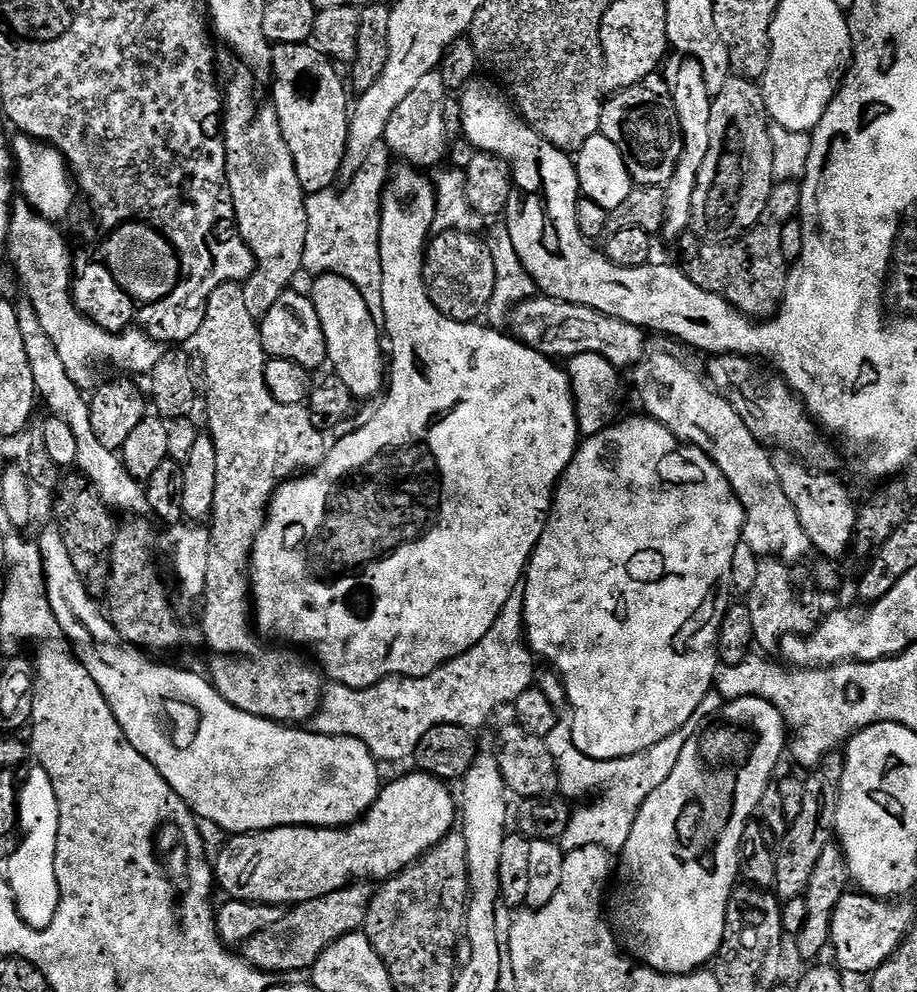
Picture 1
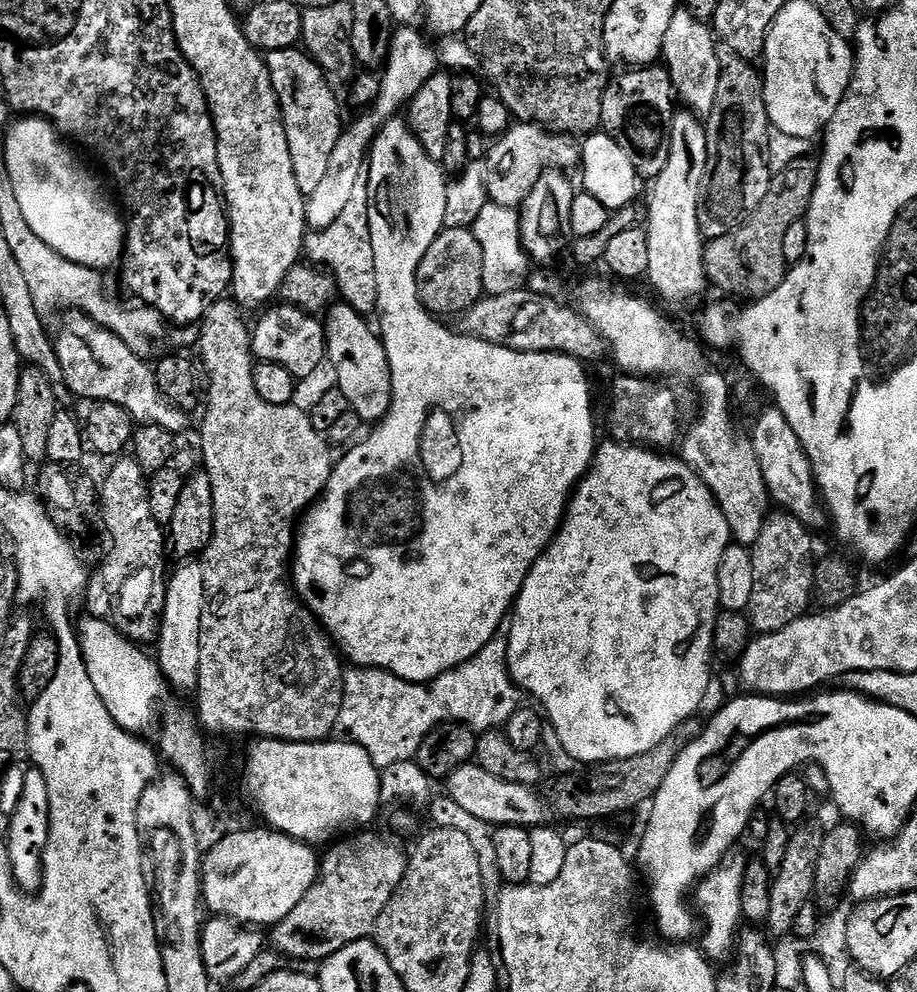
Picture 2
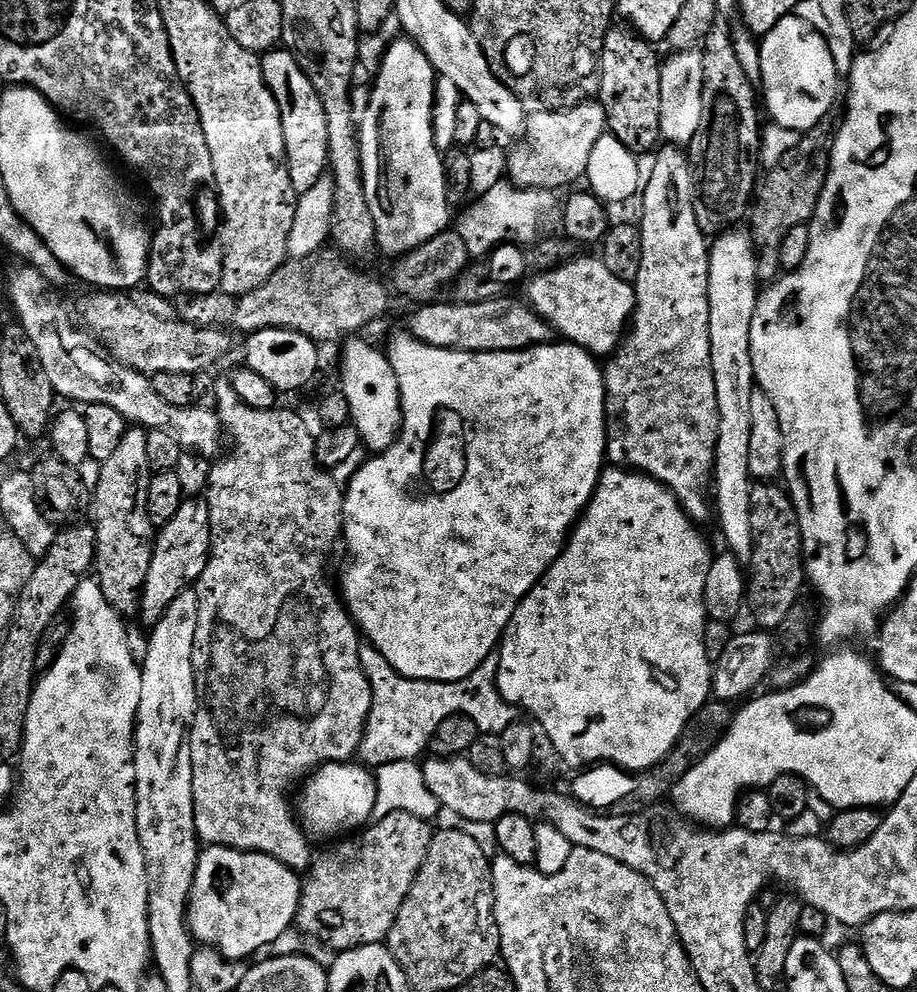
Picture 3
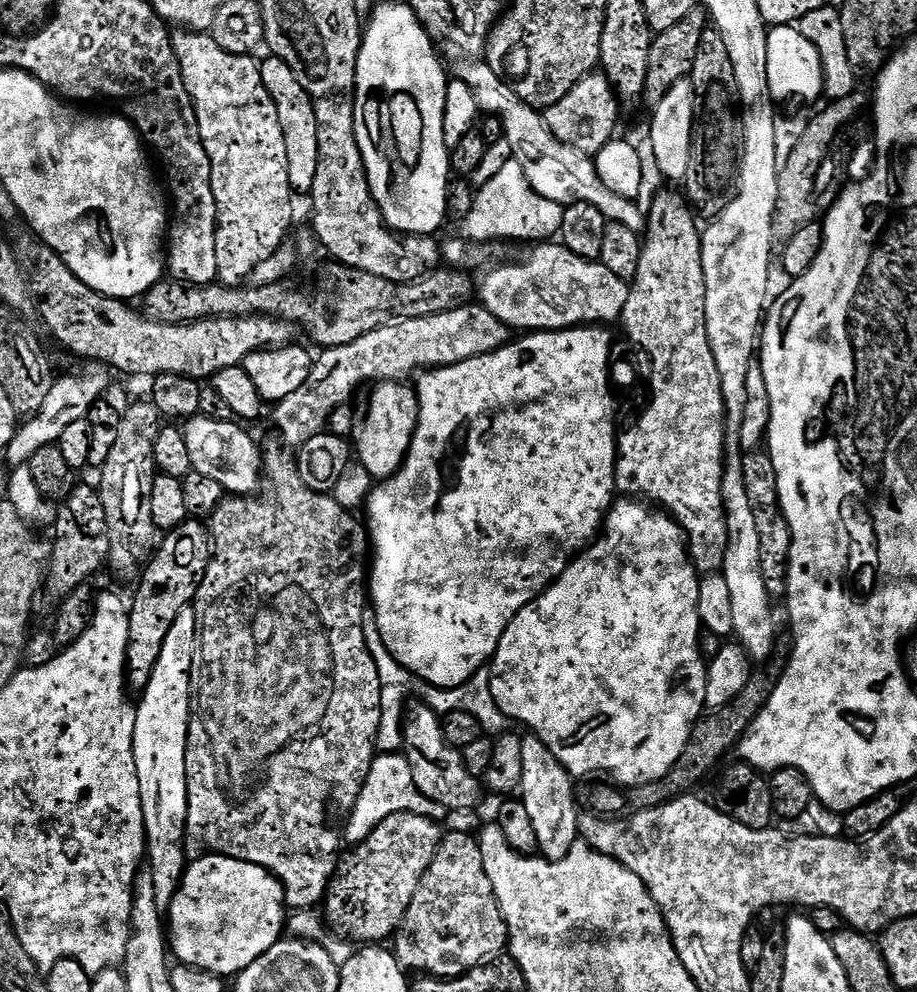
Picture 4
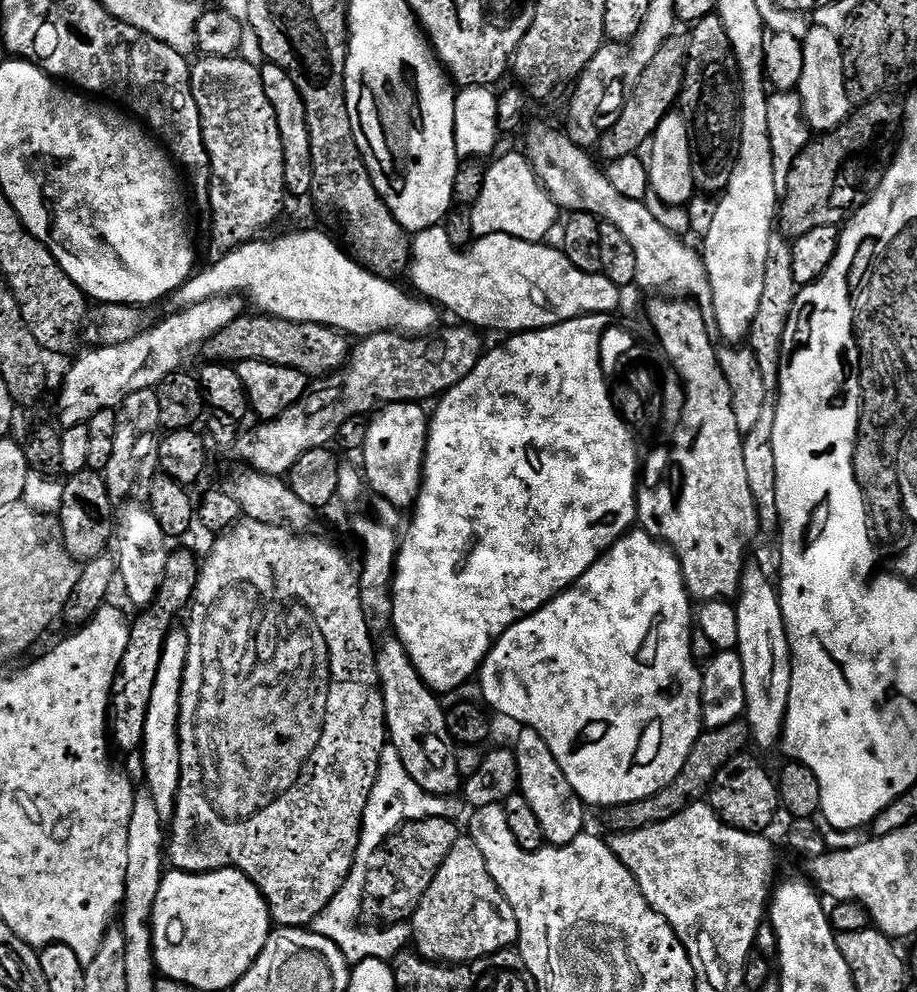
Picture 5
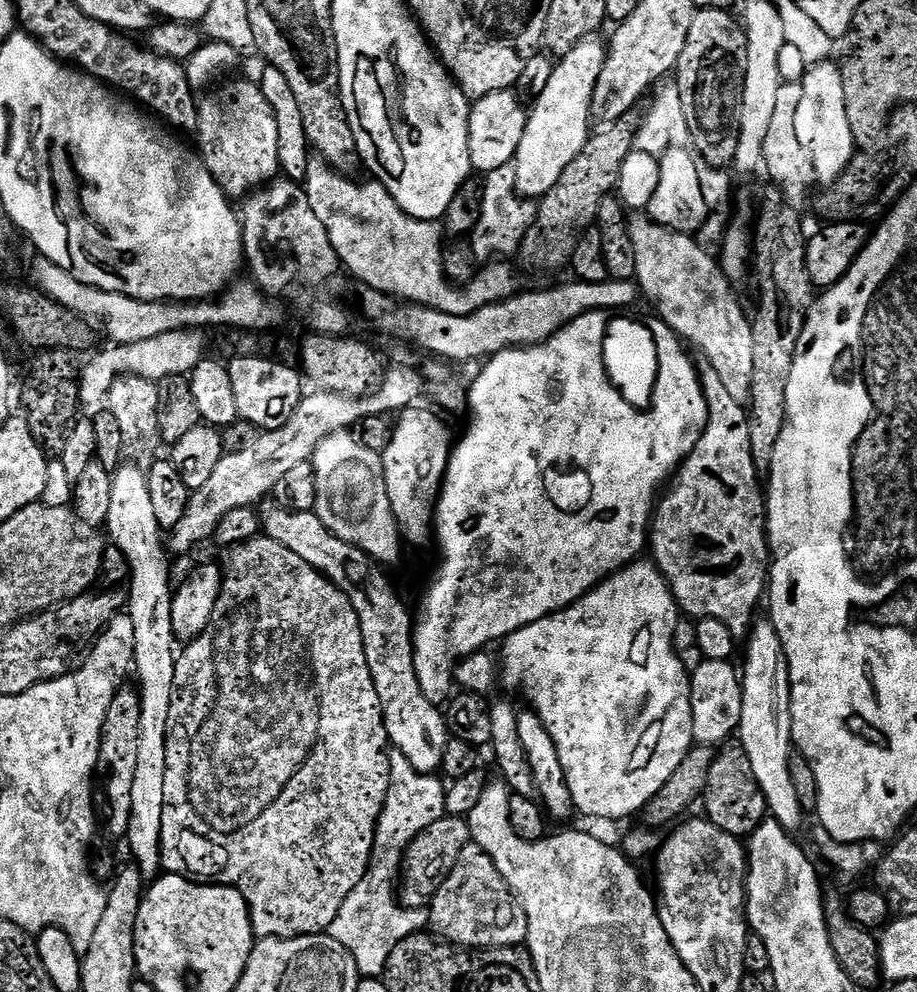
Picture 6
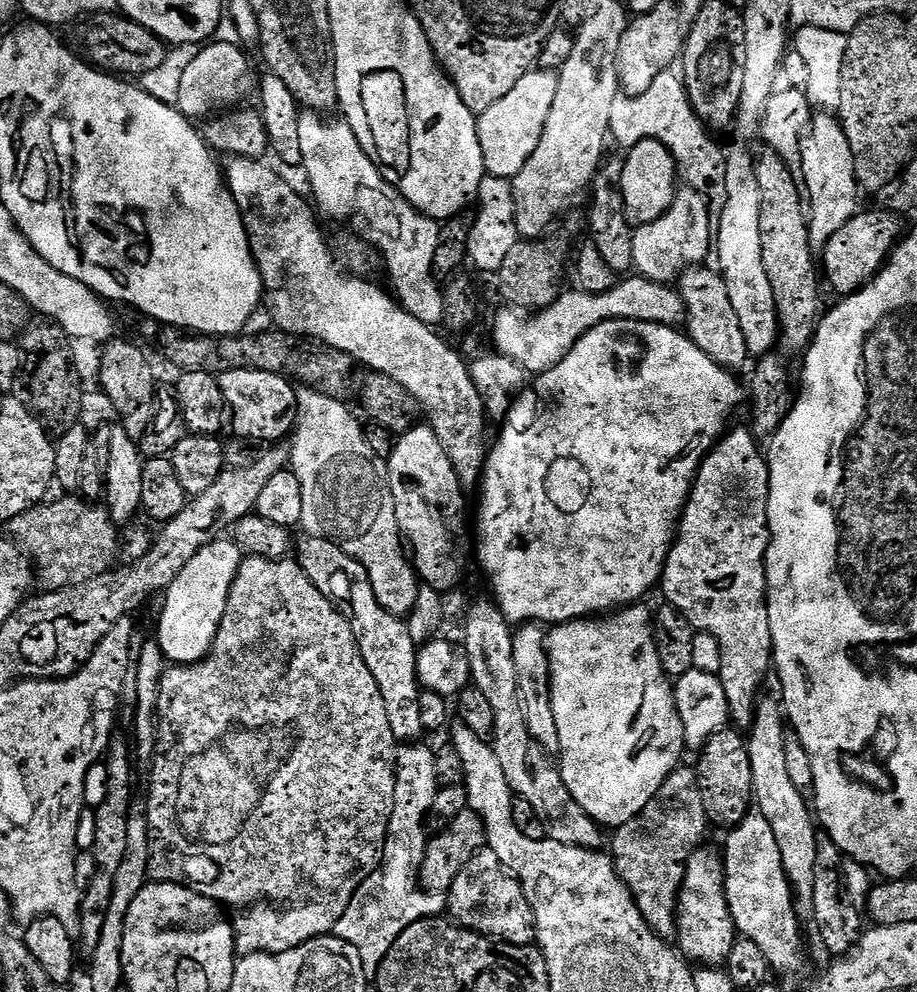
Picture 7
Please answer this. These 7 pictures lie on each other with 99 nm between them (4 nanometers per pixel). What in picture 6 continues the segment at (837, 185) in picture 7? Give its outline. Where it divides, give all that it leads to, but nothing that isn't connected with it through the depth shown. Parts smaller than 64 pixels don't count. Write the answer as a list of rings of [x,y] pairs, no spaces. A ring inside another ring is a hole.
[[[835,63],[813,64],[800,81],[802,102],[794,116],[794,134],[804,147],[814,176],[824,186],[835,184],[843,172],[849,171],[852,155],[856,152],[858,138],[850,130],[846,119],[846,94],[842,90],[842,74]]]

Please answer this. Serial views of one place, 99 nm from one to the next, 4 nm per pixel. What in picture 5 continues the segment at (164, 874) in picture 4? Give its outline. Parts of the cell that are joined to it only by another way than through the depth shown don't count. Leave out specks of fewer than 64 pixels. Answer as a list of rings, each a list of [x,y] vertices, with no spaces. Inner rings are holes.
[[[173,627],[168,633],[158,678],[154,678],[154,694],[150,694],[150,710],[144,727],[144,776],[148,779],[146,791],[154,798],[161,820],[168,822],[176,815],[176,799],[180,785],[180,695],[184,671],[188,661],[188,634],[183,627]]]

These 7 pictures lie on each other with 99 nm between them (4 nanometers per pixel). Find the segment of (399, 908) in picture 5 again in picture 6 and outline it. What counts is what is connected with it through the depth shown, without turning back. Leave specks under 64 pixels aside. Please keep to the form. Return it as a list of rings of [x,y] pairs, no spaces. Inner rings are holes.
[[[445,814],[441,820],[435,820],[426,830],[419,832],[404,852],[404,859],[398,869],[398,900],[406,908],[427,909],[434,894],[442,886],[448,871],[458,862],[458,854],[471,841],[468,821],[463,816]]]

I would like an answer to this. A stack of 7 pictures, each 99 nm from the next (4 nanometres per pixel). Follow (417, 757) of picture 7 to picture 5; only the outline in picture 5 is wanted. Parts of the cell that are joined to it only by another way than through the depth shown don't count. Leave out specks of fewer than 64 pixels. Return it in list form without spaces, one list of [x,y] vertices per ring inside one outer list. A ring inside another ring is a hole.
[[[391,746],[384,747],[380,759],[380,773],[374,782],[374,790],[370,790],[370,798],[364,811],[364,829],[360,832],[360,852],[364,854],[368,851],[376,852],[379,848],[381,851],[389,838],[395,836],[405,824],[415,820],[455,817],[457,815],[455,813],[456,802],[455,799],[446,796],[435,796],[426,790],[422,790],[422,786],[418,786],[418,782],[414,782],[414,778],[410,778],[410,774],[406,774],[406,766],[402,766],[402,758],[398,754],[398,750]],[[357,866],[352,869],[348,881],[341,886],[338,894],[334,894],[326,910],[322,910],[322,914],[318,914],[318,918],[314,918],[310,925],[311,931],[317,932],[322,938],[330,938],[330,942],[334,942],[338,950],[342,950],[342,954],[352,966],[360,964],[363,960],[391,962],[412,944],[412,929],[407,923],[376,926],[380,928],[363,928],[360,925],[360,912],[365,911],[364,887],[367,886],[369,877],[369,873],[363,872],[362,868]]]

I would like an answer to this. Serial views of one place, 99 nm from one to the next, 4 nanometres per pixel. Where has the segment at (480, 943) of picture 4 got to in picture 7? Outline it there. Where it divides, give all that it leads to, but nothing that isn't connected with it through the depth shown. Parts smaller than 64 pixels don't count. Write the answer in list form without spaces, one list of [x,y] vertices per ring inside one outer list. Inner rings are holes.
[[[490,847],[475,852],[462,866],[458,878],[446,894],[446,912],[462,928],[469,928],[480,936],[499,940],[505,944],[531,945],[536,939],[534,910],[519,880],[504,867],[503,862]]]

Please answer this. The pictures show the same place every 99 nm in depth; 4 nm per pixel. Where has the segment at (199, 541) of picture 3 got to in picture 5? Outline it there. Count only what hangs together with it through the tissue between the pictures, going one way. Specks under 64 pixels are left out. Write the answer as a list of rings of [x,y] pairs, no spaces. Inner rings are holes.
[[[173,551],[166,562],[166,574],[156,598],[156,603],[151,605],[150,610],[144,610],[139,613],[137,620],[131,621],[129,630],[129,646],[126,648],[126,654],[122,657],[120,669],[118,669],[114,678],[111,707],[108,710],[107,731],[110,733],[110,740],[113,745],[116,744],[124,752],[132,752],[141,747],[144,743],[144,727],[146,726],[146,714],[150,710],[150,694],[154,694],[154,678],[158,678],[158,666],[162,662],[162,650],[168,637],[177,623],[176,615],[180,611],[187,609],[191,605],[196,594],[196,579],[200,576],[201,565],[196,564],[196,560],[188,552]]]

